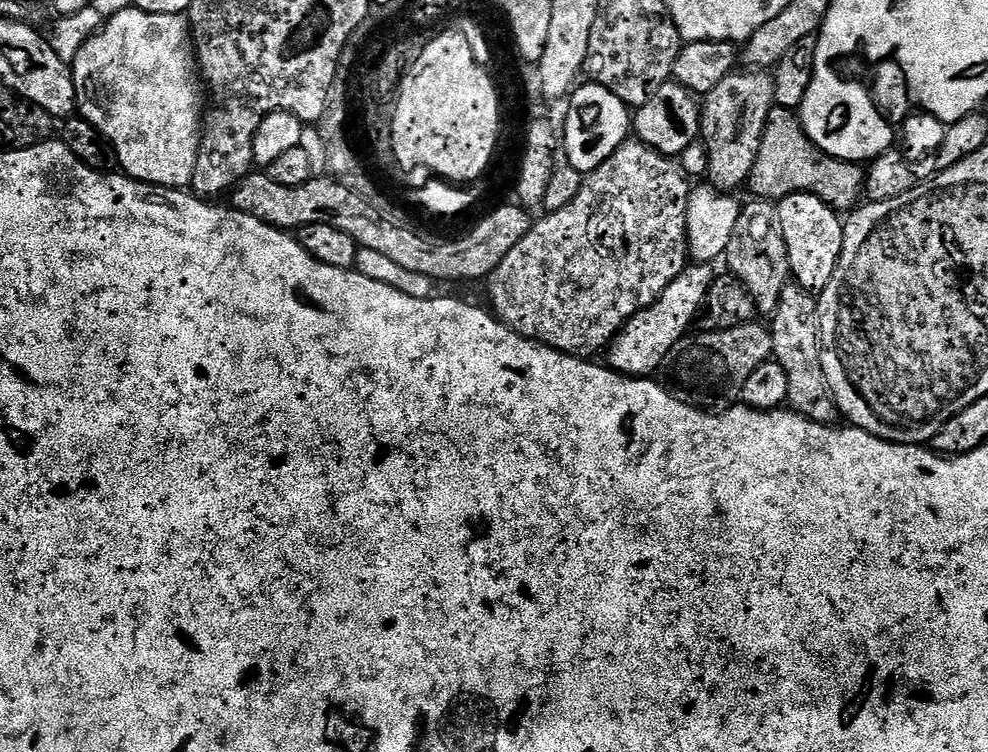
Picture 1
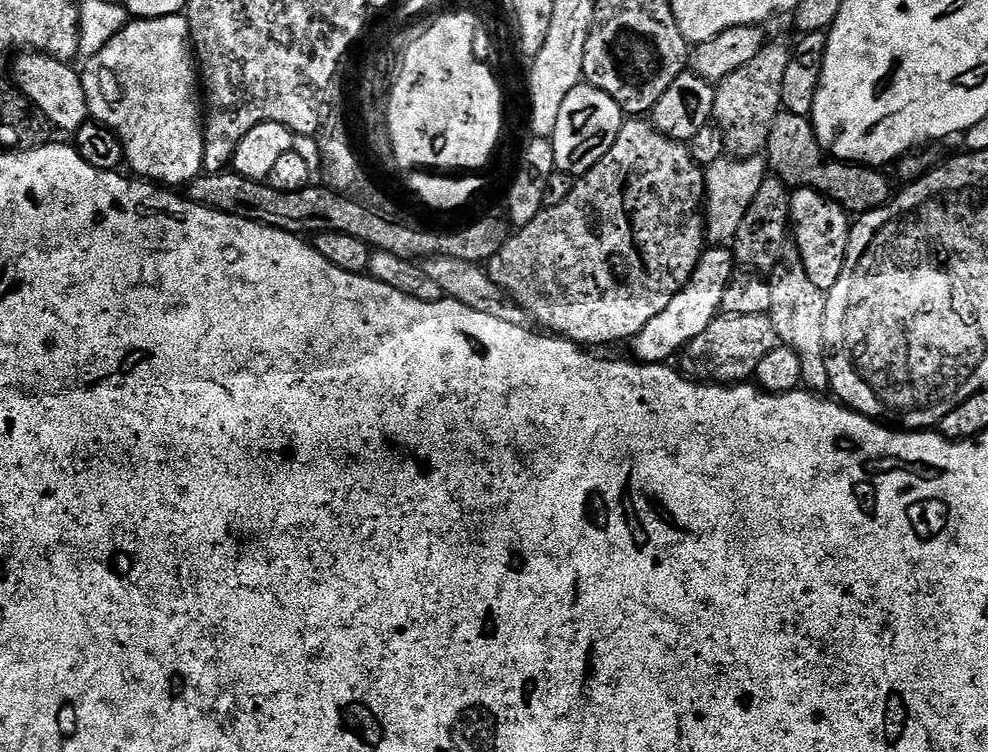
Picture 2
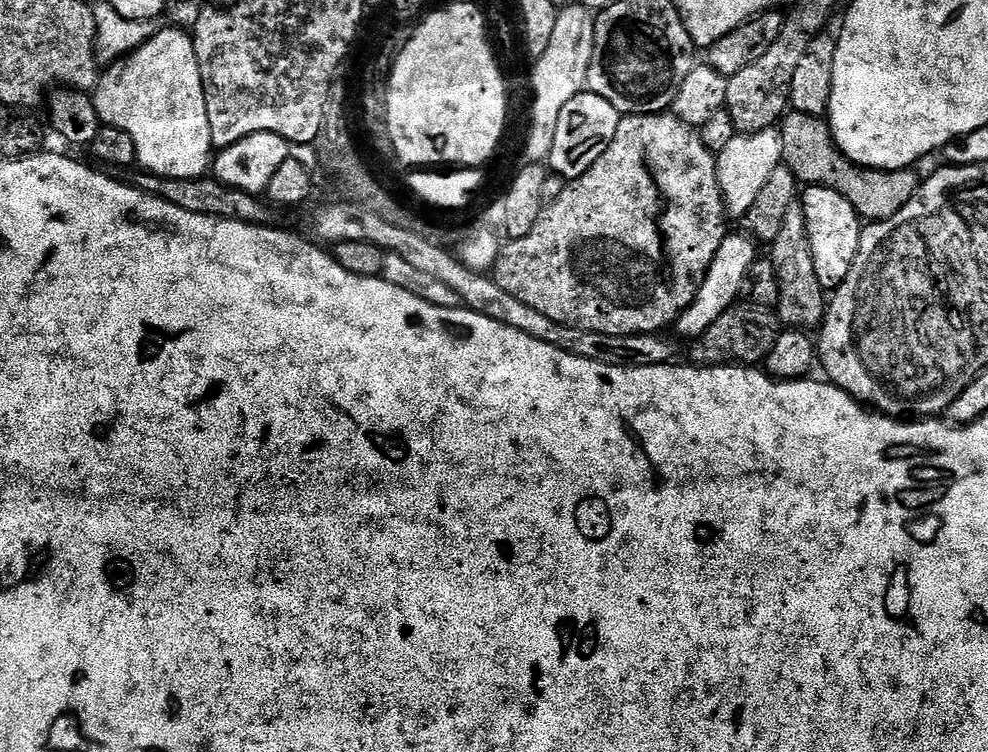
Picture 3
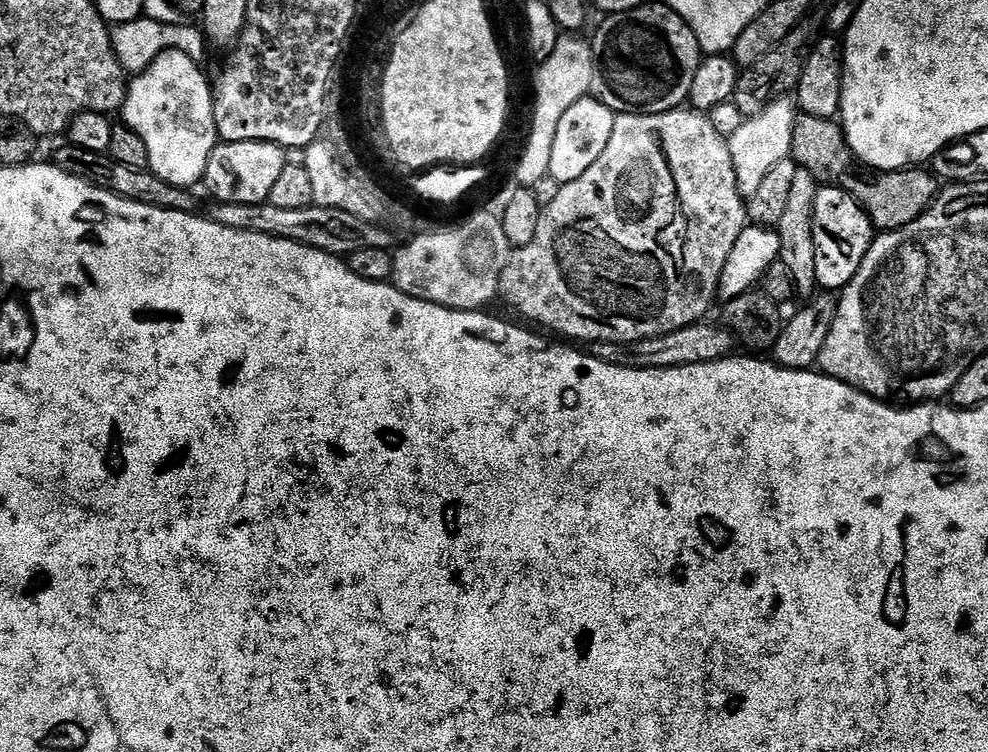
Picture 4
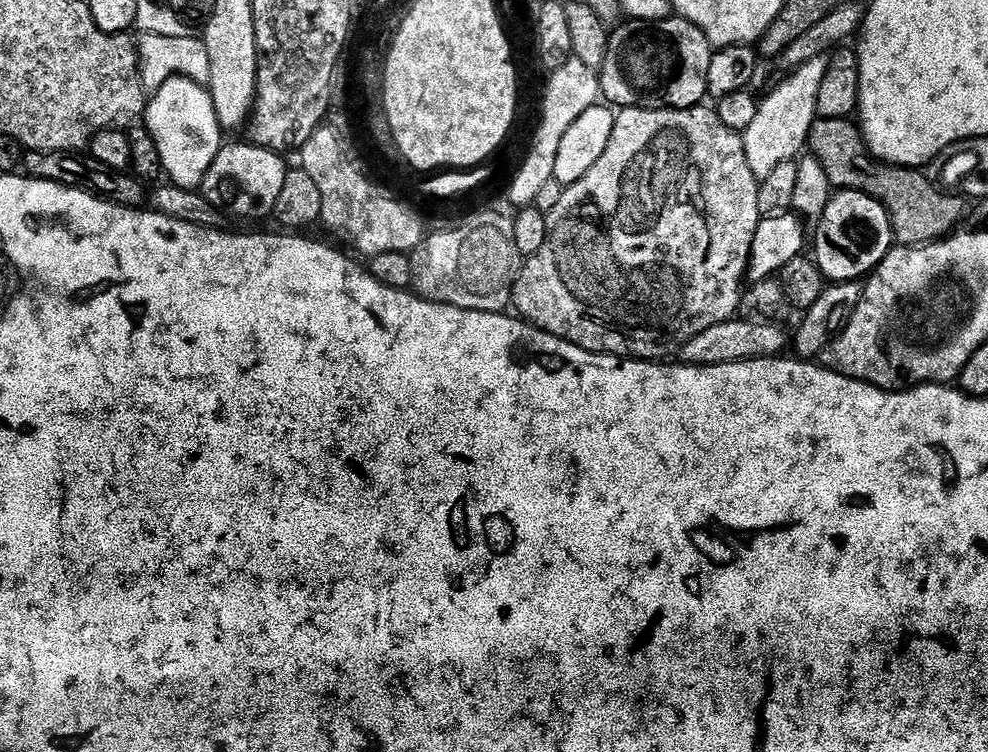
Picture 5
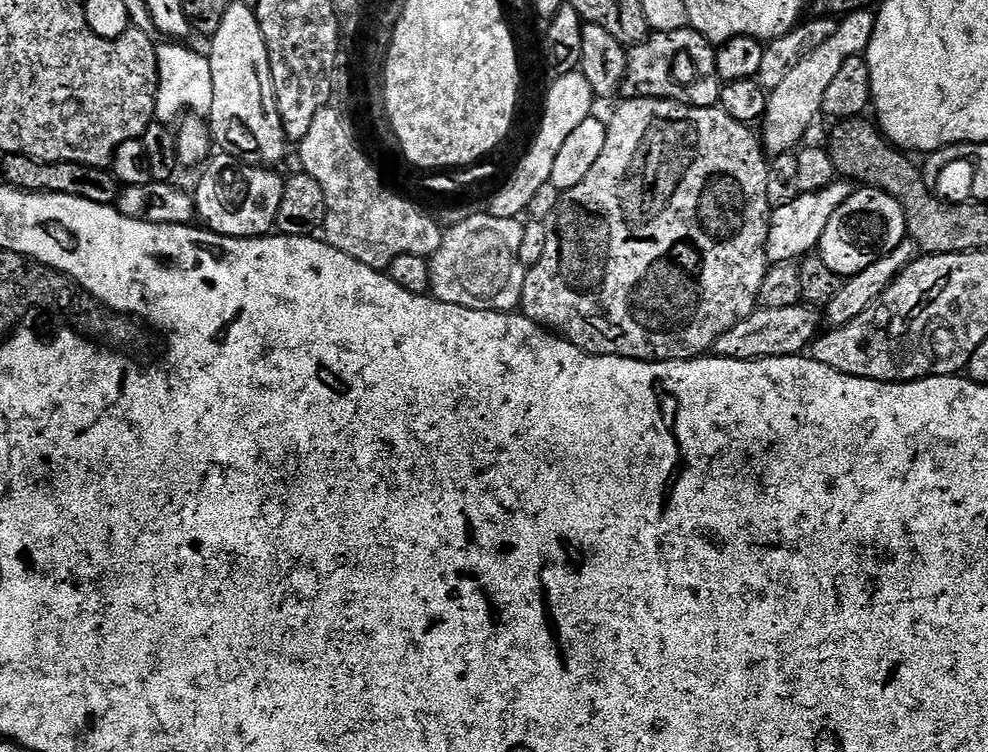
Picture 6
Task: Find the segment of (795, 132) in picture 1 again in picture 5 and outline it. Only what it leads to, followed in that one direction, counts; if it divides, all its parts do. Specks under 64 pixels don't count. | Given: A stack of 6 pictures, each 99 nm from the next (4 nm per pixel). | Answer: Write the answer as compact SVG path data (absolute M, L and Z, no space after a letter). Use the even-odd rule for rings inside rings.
M817 118L812 124L806 148L810 155L822 162L826 178L830 178L833 189L861 192L882 202L882 206L888 211L897 245L931 244L933 240L949 235L964 216L966 200L963 195L951 196L948 192L939 192L923 176L923 171L877 160L868 150L859 123L851 119Z

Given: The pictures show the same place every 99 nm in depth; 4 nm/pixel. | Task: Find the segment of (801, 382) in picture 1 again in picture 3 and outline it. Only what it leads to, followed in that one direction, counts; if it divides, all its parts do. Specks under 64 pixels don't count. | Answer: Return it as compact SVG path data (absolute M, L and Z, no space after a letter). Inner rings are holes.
M803 203L792 204L790 210L786 210L782 230L778 230L778 238L770 241L770 248L772 248L770 259L780 279L778 315L781 325L801 330L812 330L812 327L815 329L823 325L826 311L826 289L818 282L818 274L814 274L814 258L810 254L810 238L806 230Z

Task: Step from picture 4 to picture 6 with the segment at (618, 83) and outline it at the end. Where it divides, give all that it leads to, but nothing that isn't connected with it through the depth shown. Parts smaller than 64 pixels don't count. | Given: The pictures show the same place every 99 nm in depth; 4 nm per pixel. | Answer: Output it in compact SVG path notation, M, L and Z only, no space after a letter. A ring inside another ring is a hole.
M691 26L669 32L652 32L641 44L627 49L622 92L630 100L673 100L695 108L720 103L722 81L716 73L716 48Z

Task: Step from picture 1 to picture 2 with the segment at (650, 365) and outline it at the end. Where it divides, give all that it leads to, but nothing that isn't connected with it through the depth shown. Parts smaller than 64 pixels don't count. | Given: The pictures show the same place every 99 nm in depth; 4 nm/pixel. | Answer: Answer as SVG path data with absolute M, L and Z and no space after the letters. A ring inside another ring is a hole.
M712 246L700 257L694 274L686 282L686 286L674 298L670 298L670 306L662 310L642 326L637 336L632 337L630 347L637 361L641 364L662 364L672 359L683 349L684 345L698 338L706 326L710 326L721 311L722 296L726 294L728 283L734 275L734 256L727 247Z

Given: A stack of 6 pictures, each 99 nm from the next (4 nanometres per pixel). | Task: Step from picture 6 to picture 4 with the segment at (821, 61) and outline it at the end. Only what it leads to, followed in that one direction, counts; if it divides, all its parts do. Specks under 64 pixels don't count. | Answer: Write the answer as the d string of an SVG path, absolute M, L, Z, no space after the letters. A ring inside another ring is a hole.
M781 98L762 110L762 114L747 117L744 125L733 136L727 137L730 154L734 158L734 172L738 174L740 192L744 197L752 196L759 189L766 174L770 174L778 162L791 157L797 119L797 105L791 99Z

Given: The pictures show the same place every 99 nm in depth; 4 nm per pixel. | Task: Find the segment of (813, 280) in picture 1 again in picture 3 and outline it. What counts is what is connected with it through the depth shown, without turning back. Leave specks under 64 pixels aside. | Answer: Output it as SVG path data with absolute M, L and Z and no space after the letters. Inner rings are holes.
M817 184L803 189L802 203L806 214L806 230L810 238L810 254L814 258L814 274L818 274L818 282L823 288L835 290L840 287L846 274L850 274L850 266L854 266L862 231L862 218L842 194Z

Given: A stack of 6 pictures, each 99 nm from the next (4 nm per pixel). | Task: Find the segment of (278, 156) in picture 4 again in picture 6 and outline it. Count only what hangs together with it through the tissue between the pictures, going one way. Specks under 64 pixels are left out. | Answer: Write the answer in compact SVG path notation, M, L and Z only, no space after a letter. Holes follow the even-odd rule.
M227 154L213 155L202 171L204 173L194 187L194 199L199 223L209 232L230 238L254 238L267 236L275 229L285 181L279 171L261 168L258 164L245 164L236 156Z

